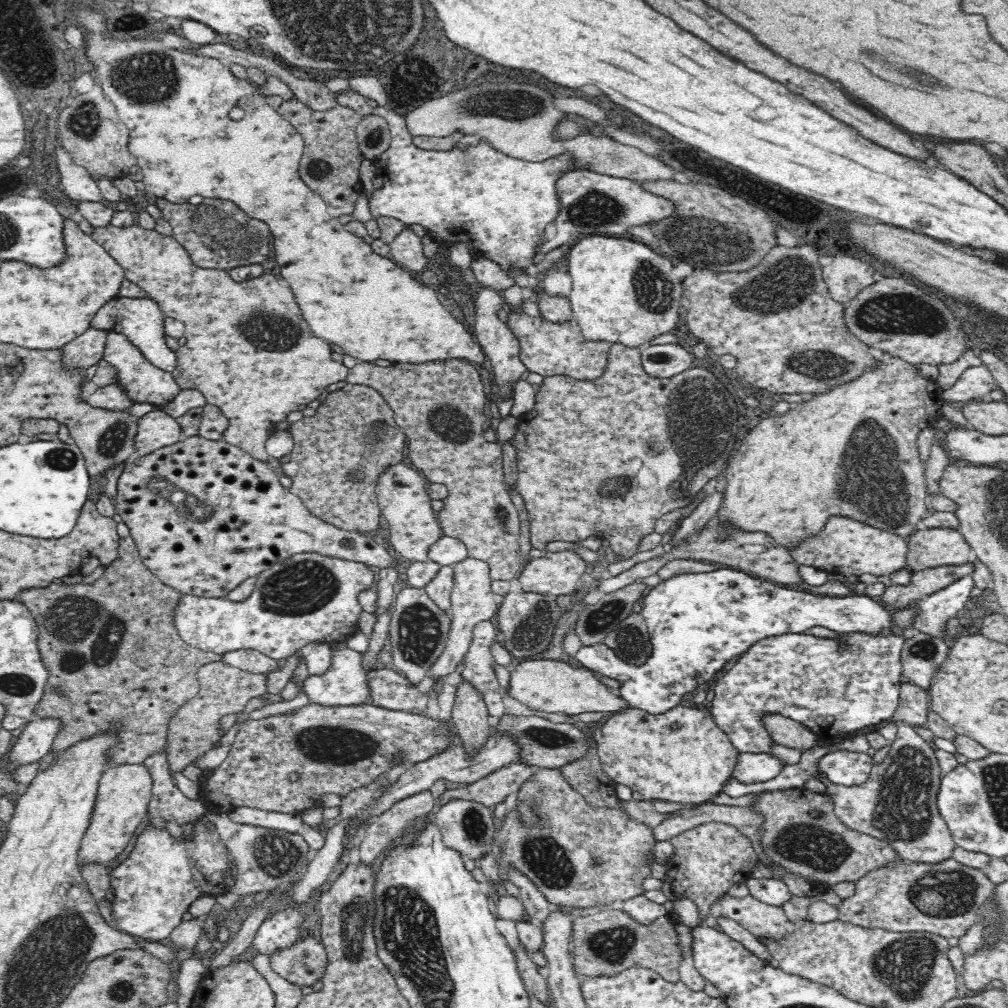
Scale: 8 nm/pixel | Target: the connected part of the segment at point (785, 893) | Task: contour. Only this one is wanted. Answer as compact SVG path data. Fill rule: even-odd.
M750 876L745 885L750 897L772 907L782 907L794 896L784 880L774 880L773 878L758 880Z

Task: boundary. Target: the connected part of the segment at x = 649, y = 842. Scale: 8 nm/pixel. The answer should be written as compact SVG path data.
M536 769L535 774L520 788L518 801L532 801L540 822L527 828L521 818L510 811L498 823L496 842L502 848L504 862L518 867L552 905L577 906L596 911L619 906L626 900L644 895L641 884L646 876L651 876L651 864L655 859L652 849L656 842L650 827L628 819L616 809L590 806L556 769Z

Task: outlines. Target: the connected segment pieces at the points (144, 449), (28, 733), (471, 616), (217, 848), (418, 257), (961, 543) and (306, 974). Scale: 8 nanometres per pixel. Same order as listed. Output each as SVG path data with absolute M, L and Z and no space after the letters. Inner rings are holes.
M153 410L138 419L134 435L134 448L138 457L152 454L164 446L180 442L180 425L166 410Z
M42 718L30 720L22 728L8 754L8 766L16 770L41 761L48 755L59 727L59 720Z
M466 557L464 560L451 564L451 567L453 570L453 587L450 593L451 628L442 654L436 658L436 662L432 664L432 668L427 672L427 676L432 678L434 683L440 684L448 674L459 670L464 662L473 640L474 626L480 622L492 620L499 607L499 598L490 589L492 580L489 577L489 566L486 562Z
M205 815L195 822L194 841L184 836L174 839L167 830L146 826L134 849L112 873L110 884L116 890L112 901L114 925L128 935L146 941L168 938L192 902L224 892L227 887L222 870L230 866L229 859L227 848Z
M404 227L390 243L390 246L390 258L394 262L416 271L418 275L425 270L428 258L424 256L421 237L412 227Z
M951 527L917 530L907 542L906 568L915 570L933 566L959 565L973 559L974 552L959 529Z
M303 937L298 944L278 950L269 957L271 969L299 987L312 986L324 976L327 965L325 948L312 937Z

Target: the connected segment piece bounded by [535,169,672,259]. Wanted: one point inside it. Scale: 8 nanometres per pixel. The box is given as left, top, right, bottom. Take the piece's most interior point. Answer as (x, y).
(590, 203)

